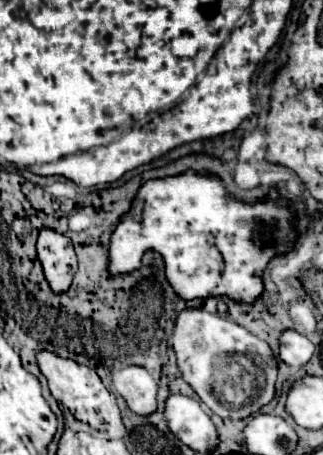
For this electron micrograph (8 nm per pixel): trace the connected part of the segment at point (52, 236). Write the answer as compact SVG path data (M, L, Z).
M41 228L37 236L37 258L43 266L45 280L55 294L63 294L71 288L77 272L77 256L73 242L51 228Z

